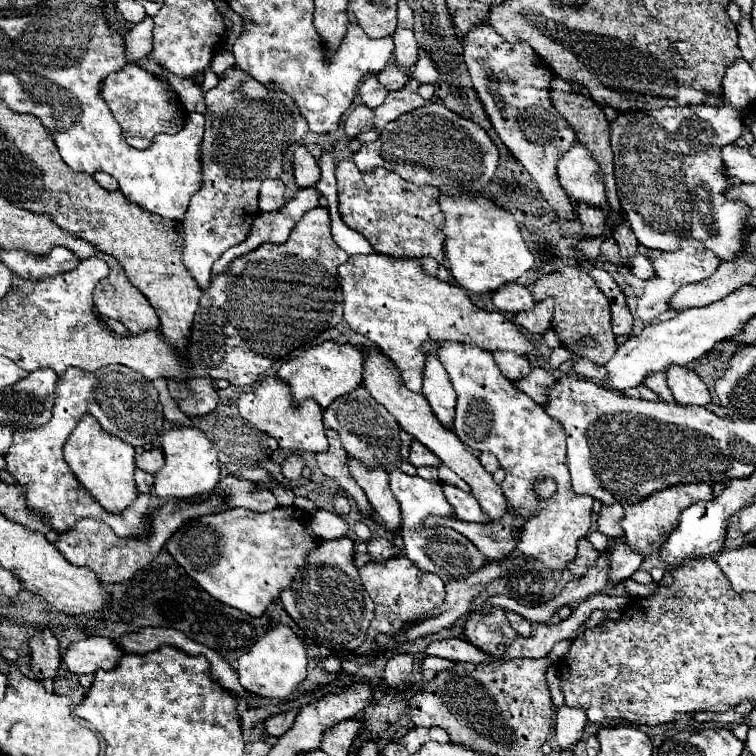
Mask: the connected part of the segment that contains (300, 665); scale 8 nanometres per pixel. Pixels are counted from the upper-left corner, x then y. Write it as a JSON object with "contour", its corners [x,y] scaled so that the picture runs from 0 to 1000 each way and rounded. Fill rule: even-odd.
{"contour":[[[366,825],[316,870],[313,892],[319,907],[332,918],[351,923],[380,923],[406,897],[403,854],[382,828]]]}

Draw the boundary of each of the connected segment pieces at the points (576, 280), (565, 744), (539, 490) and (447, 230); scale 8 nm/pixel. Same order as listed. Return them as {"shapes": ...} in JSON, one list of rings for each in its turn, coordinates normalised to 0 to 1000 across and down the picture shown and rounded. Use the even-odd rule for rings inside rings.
{"shapes":[[[[750,352],[745,360],[724,362],[713,368],[702,381],[705,392],[729,392],[734,397],[731,423],[729,431],[737,439],[742,455],[766,471],[774,471],[790,484],[800,484],[811,466],[816,466],[816,452],[808,439],[808,415],[806,415],[806,397],[792,386],[787,370],[766,352]],[[782,447],[787,455],[784,460],[774,460],[769,452]]],[[[750,931],[739,934],[734,942],[734,968],[737,981],[745,992],[753,992],[761,987],[771,971],[771,963],[776,958],[776,947],[771,937],[753,937]]],[[[721,632],[721,635],[710,635],[708,640],[708,653],[713,661],[726,661],[737,648],[737,640],[731,638],[731,632]]],[[[583,254],[581,270],[589,286],[589,296],[583,302],[591,312],[589,336],[597,362],[610,381],[628,389],[655,386],[665,376],[689,368],[705,352],[705,336],[689,315],[681,286],[649,262]]]]}

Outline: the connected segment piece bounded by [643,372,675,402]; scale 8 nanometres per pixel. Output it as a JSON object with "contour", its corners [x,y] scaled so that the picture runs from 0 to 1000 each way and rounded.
{"contour":[[[861,492],[858,497],[853,497],[851,505],[856,513],[861,513],[877,532],[893,532],[890,521],[885,519],[885,511],[880,508],[880,495],[877,492]]]}

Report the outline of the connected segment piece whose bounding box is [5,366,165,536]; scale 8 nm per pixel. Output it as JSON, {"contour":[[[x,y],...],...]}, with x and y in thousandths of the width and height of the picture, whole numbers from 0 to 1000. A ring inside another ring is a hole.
{"contour":[[[136,484],[128,492],[91,487],[75,505],[73,540],[70,540],[67,558],[44,569],[22,569],[17,574],[17,587],[12,598],[7,601],[9,622],[17,624],[25,640],[36,643],[38,672],[44,677],[65,683],[67,698],[75,706],[97,698],[97,693],[104,685],[123,683],[123,685],[139,688],[155,709],[192,709],[197,701],[189,701],[189,690],[192,690],[192,683],[197,680],[197,672],[210,672],[218,667],[218,661],[213,661],[205,653],[184,653],[181,661],[168,675],[149,683],[139,677],[134,667],[128,667],[128,661],[99,635],[99,627],[83,608],[83,587],[89,577],[97,571],[97,566],[102,563],[104,553],[115,545],[123,548],[139,563],[144,574],[157,577],[163,585],[171,585],[173,590],[205,587],[218,561],[216,537],[208,526],[205,511],[184,492],[168,484]],[[134,534],[139,534],[139,540],[148,540],[151,550],[144,550]]]}

